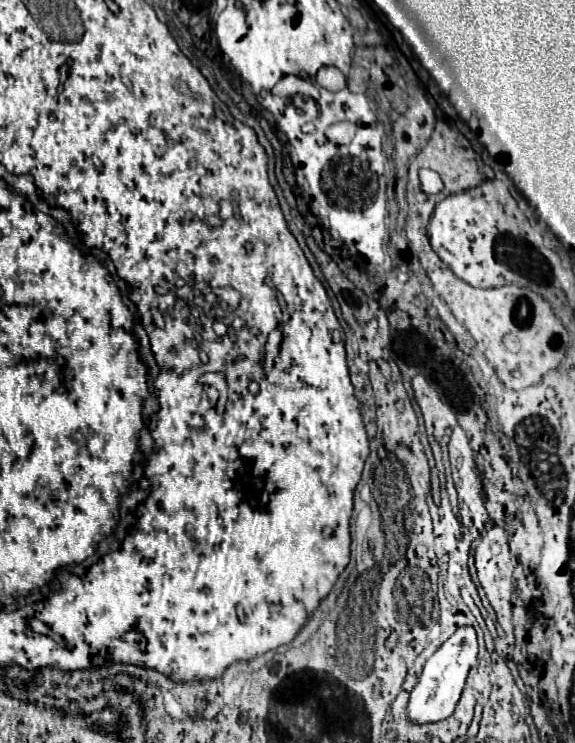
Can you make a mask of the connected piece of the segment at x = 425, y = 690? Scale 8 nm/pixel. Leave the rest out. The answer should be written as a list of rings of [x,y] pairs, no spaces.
[[[460,627],[456,633],[442,643],[442,647],[426,661],[424,671],[420,675],[418,685],[410,693],[408,703],[408,715],[414,723],[436,723],[454,713],[454,707],[460,699],[460,693],[464,689],[468,671],[476,665],[478,659],[478,641],[474,627]]]

